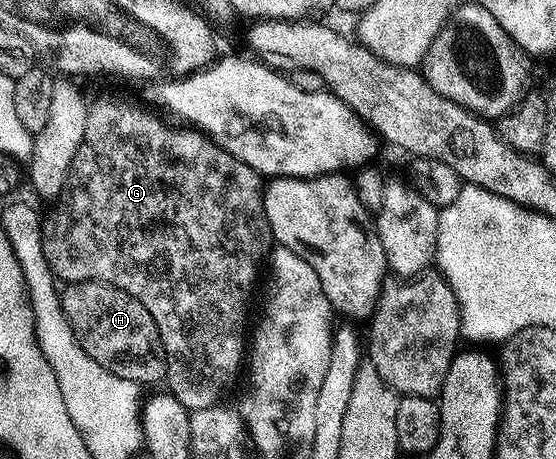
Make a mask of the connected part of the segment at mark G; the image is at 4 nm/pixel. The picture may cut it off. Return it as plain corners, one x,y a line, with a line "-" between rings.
102,99
94,108
91,106
86,112
84,139
76,149
66,185
57,196
53,204
54,212
51,213
46,227
44,223
41,228
40,236
44,258
55,280
66,285
80,282
104,282
130,294
144,305
152,315
152,320
159,330
159,337
162,339
167,365
165,386
170,386
167,387
169,394
174,395
176,401
180,401
180,405
186,407
187,412
192,412
215,406
221,400
218,398
225,393
226,386
237,377
238,370
241,367
243,370
244,356
248,351
248,335
247,332
245,335
242,330
246,327
246,310
250,307
250,294
254,291
254,282
258,279
258,266
262,263
261,257
254,255
254,251
269,256
272,251
272,236
262,204
263,176
248,165
244,165
244,161
240,161
232,153
219,147
200,131
182,130
186,131
165,127
156,116
149,115
138,107
133,108
128,103
121,103
118,99

